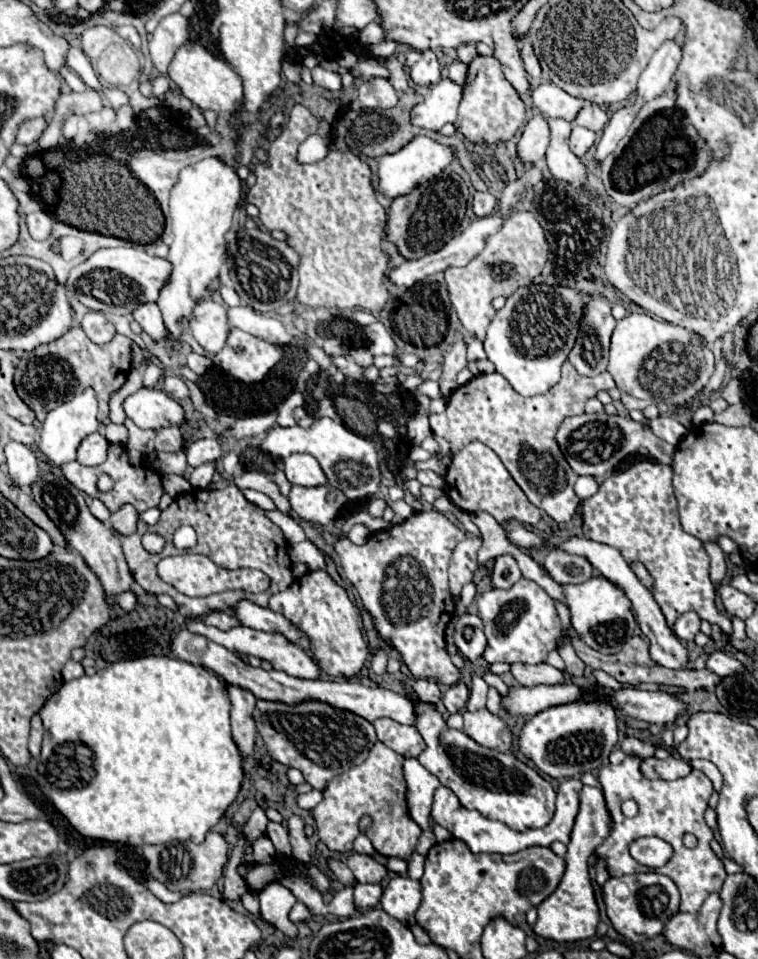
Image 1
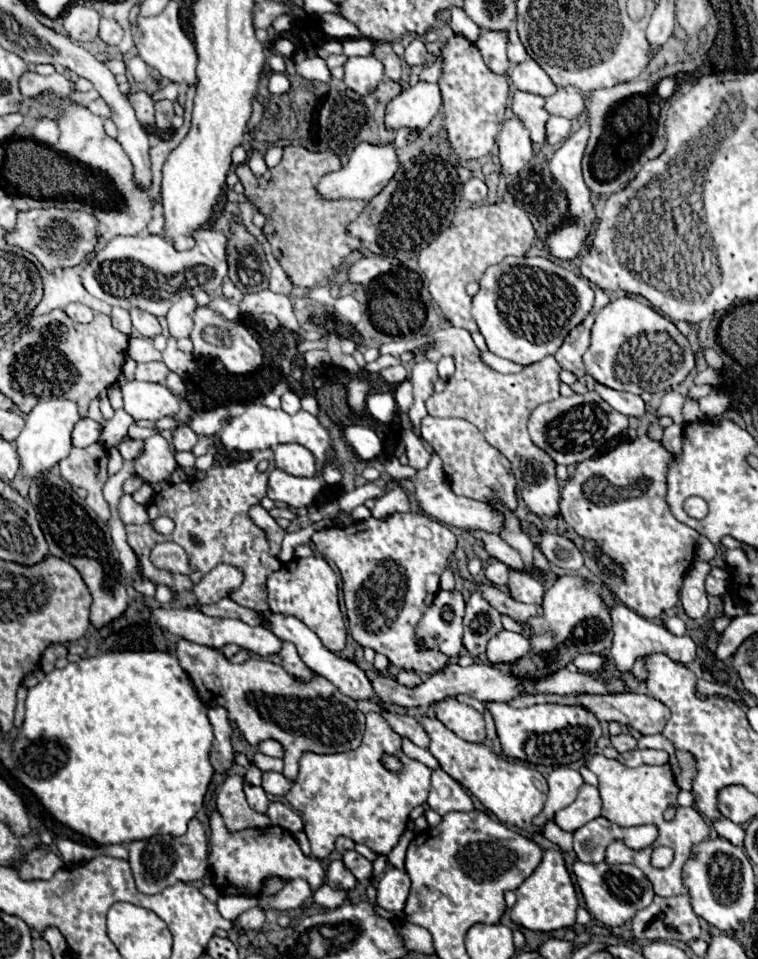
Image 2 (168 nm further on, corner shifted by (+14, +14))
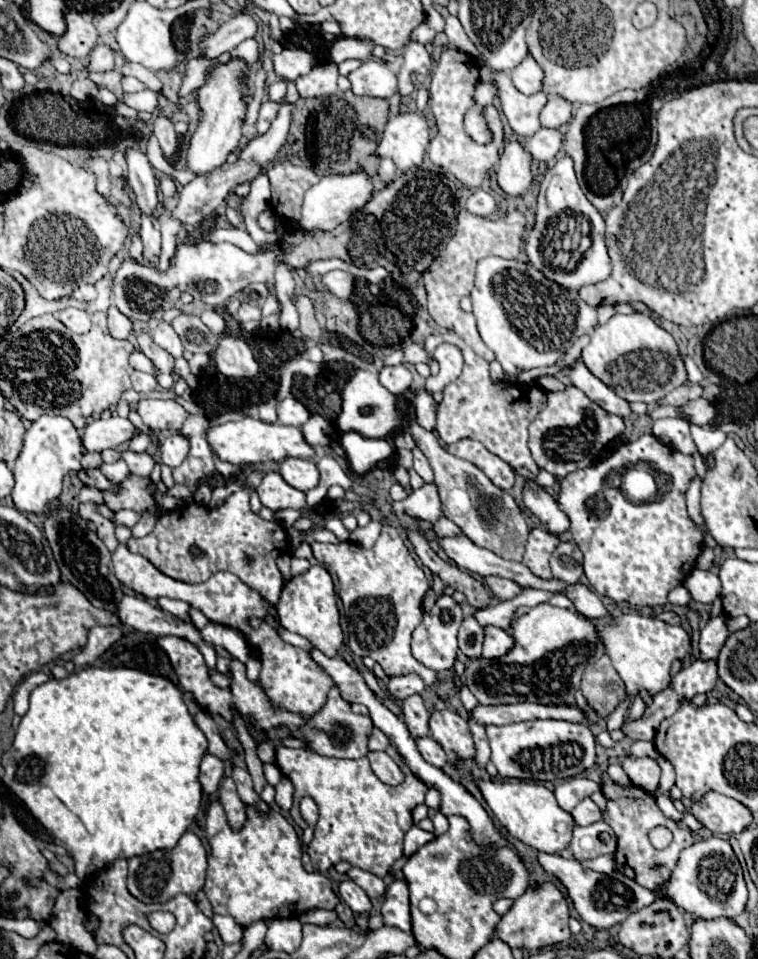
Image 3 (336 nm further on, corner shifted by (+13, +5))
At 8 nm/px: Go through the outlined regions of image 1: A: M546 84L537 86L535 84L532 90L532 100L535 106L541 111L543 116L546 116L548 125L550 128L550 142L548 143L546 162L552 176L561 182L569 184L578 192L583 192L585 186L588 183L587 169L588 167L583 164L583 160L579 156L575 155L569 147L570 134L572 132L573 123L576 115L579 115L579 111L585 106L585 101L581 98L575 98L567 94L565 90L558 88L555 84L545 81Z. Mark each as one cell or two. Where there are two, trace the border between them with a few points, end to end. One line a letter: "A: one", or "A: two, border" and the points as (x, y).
A: two, border (546, 117), (562, 118), (572, 124)

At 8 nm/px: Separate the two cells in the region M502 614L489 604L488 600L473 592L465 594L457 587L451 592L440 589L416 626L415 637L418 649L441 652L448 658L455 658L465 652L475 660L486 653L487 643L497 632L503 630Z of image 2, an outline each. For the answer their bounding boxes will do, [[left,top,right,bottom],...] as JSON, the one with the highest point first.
[[416,587,466,658],[463,592,503,660]]

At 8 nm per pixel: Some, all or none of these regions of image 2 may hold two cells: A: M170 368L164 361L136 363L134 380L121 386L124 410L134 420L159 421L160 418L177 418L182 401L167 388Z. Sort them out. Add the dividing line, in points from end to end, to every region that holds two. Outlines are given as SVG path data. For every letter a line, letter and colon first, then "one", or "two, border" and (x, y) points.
A: two, border (134, 379), (163, 383), (165, 385)

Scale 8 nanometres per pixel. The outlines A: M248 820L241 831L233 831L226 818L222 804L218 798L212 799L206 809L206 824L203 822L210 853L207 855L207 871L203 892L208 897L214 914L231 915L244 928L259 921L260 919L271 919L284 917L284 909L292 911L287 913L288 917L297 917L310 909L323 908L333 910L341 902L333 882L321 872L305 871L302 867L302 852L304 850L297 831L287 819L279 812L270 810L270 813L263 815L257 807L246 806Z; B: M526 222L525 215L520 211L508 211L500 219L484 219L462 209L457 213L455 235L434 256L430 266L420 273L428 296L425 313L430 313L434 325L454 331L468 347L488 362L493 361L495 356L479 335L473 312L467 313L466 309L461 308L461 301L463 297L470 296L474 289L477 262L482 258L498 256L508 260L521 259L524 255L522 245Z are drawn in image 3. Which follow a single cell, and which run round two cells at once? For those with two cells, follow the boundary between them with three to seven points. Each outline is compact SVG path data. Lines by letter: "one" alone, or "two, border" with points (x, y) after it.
A: one
B: one

